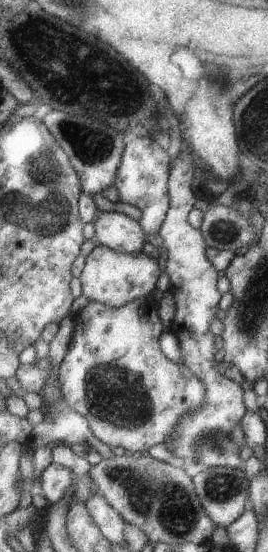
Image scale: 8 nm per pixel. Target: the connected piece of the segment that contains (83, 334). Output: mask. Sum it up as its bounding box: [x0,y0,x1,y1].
[59,297,204,455]

